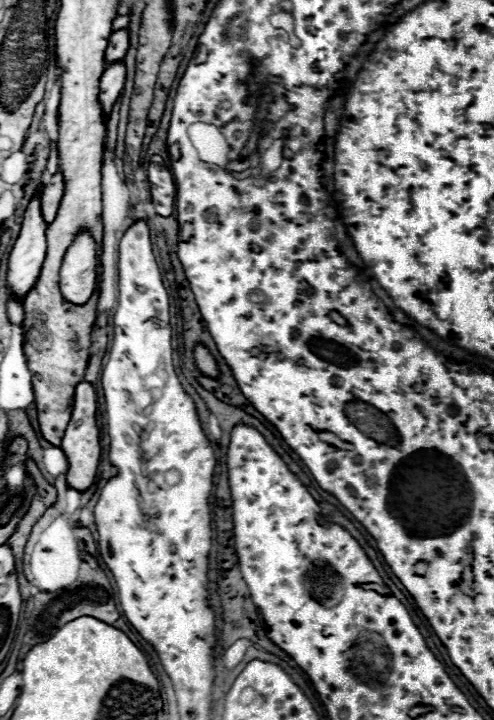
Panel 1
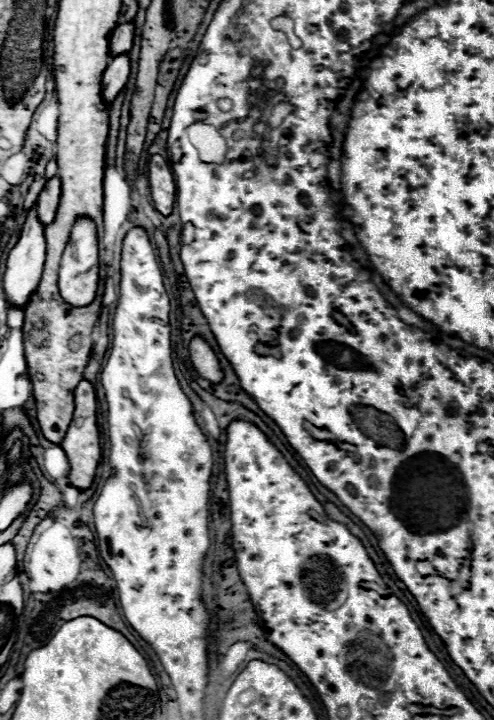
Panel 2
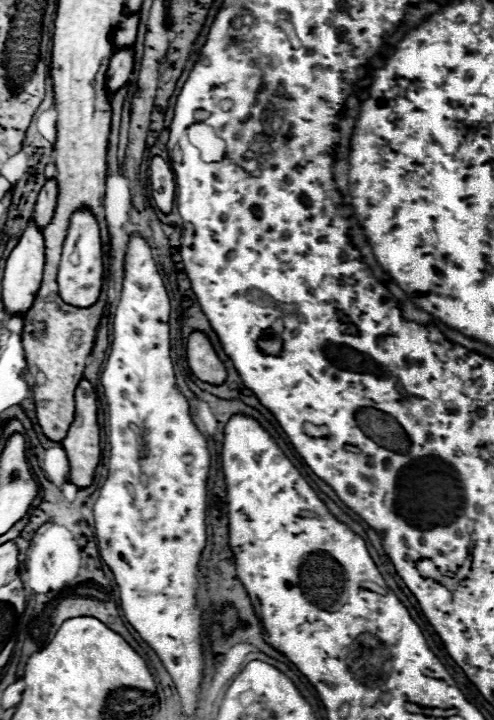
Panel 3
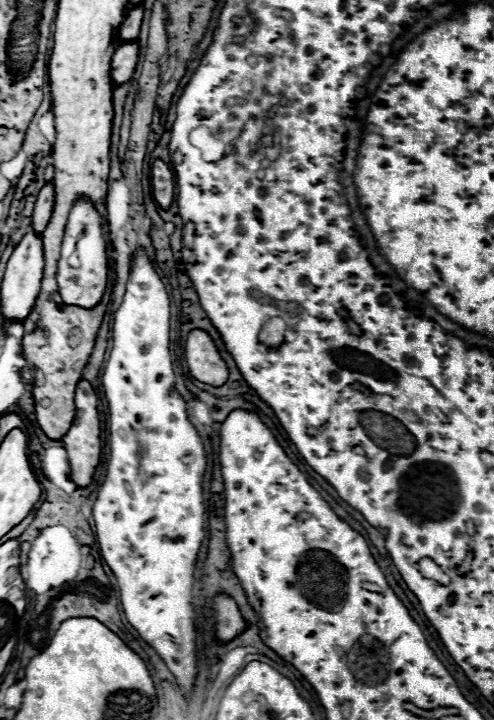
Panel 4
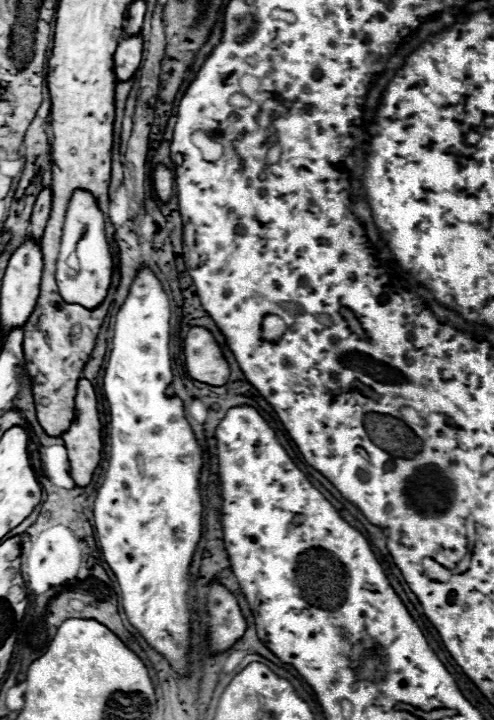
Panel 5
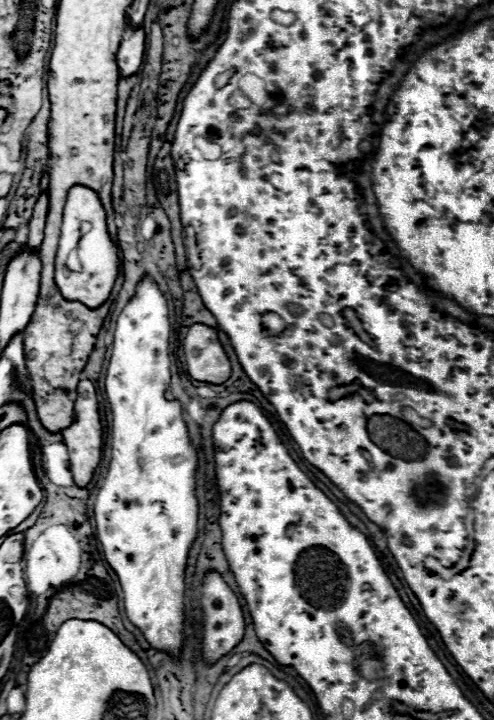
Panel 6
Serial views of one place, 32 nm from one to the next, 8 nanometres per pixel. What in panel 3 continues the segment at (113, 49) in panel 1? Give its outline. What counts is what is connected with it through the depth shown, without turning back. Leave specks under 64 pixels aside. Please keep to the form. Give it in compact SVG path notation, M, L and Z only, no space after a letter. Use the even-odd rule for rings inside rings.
M138 14L126 18L114 32L114 38L112 38L112 46L114 50L120 50L120 48L130 48L136 40L136 30L138 30Z

